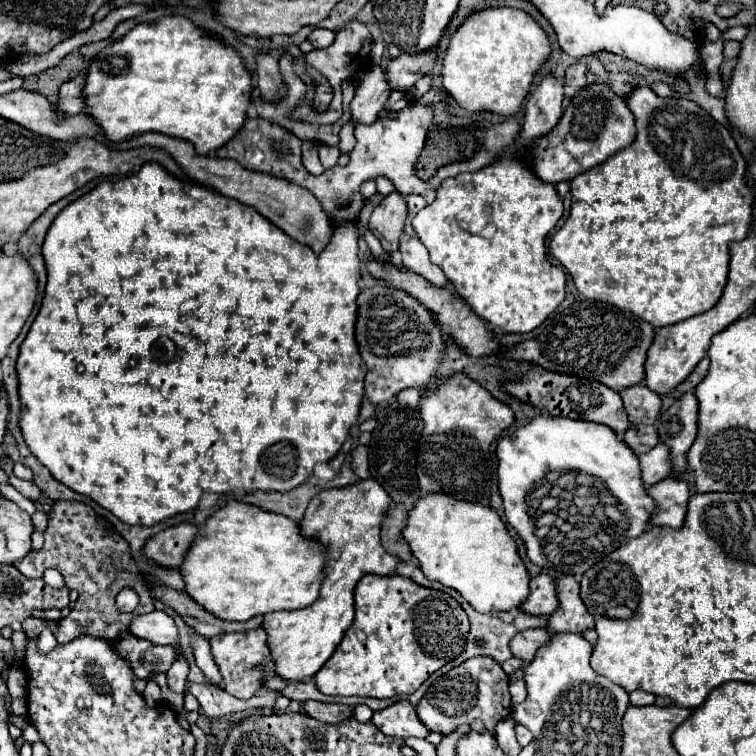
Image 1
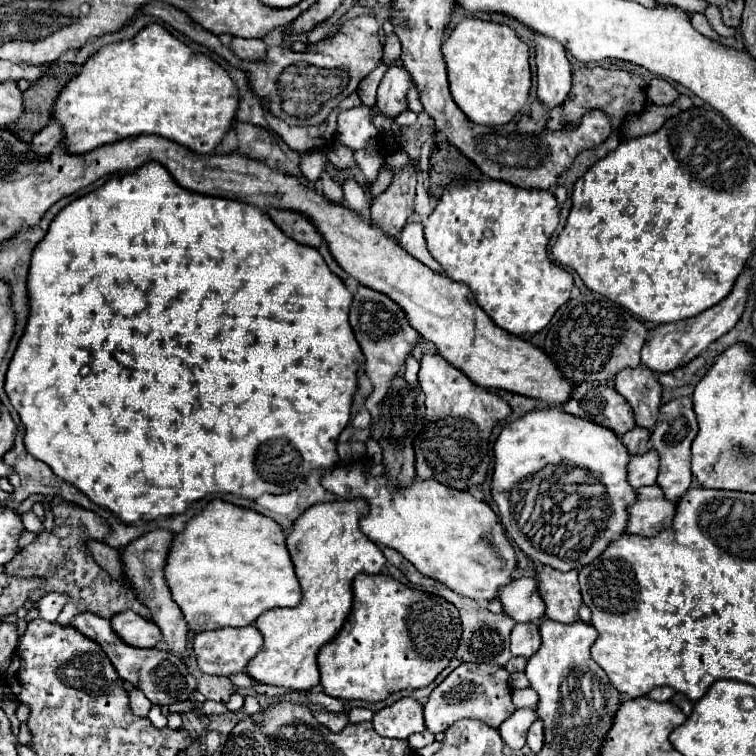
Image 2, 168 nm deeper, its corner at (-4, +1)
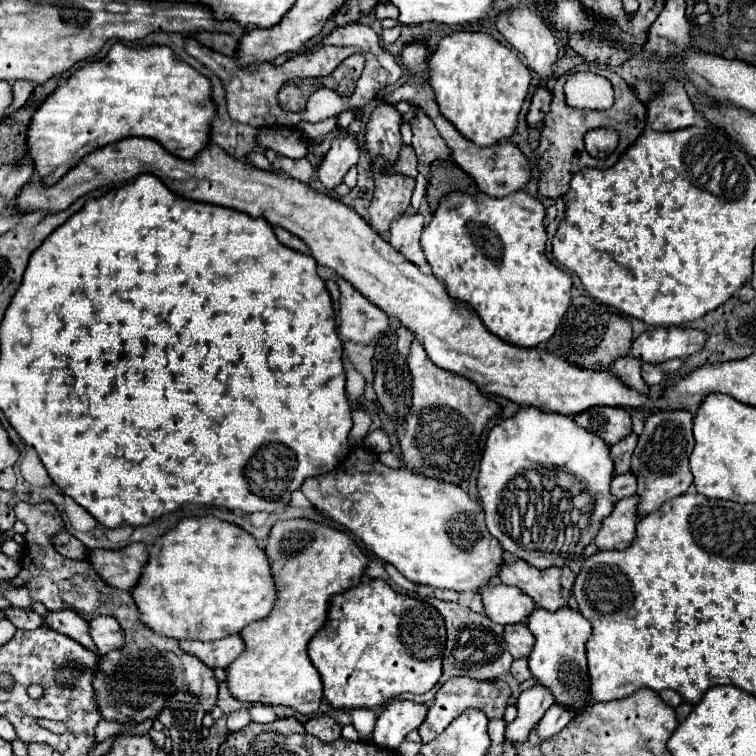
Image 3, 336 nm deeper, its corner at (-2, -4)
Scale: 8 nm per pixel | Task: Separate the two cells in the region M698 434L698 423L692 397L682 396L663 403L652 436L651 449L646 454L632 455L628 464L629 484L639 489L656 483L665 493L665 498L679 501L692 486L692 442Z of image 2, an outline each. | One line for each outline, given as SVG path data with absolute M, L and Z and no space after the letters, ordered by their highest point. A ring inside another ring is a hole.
M682 396L662 404L656 426L652 430L650 445L660 456L656 484L662 488L665 498L668 500L679 501L692 486L694 477L691 473L691 448L697 434L698 423L692 397Z
M652 448L646 454L632 455L627 470L629 484L636 489L652 486L656 483L659 465L660 456Z

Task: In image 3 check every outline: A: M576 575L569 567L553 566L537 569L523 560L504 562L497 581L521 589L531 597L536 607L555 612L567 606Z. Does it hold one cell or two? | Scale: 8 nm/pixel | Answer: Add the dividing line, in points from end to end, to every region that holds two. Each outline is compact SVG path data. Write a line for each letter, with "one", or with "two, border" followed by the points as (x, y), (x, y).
A: one

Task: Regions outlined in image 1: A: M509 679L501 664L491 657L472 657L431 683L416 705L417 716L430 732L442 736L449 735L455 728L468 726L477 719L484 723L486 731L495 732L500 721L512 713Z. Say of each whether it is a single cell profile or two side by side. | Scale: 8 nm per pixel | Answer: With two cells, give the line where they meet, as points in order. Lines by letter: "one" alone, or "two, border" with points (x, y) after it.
A: one

